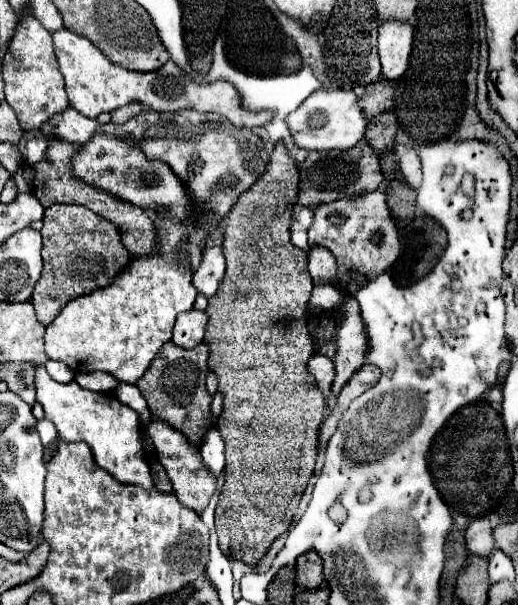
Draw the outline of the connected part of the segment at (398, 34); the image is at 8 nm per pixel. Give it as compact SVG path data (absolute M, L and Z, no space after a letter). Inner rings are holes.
M387 20L379 26L379 56L383 76L387 80L399 78L409 64L413 48L413 26L401 20Z

